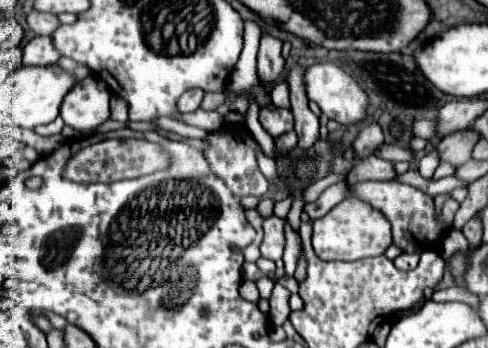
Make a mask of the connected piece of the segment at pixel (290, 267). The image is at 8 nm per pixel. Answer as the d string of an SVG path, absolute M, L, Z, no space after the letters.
M285 219L285 253L283 253L285 277L293 277L295 275L299 257L301 257L301 239L299 239L299 233Z

